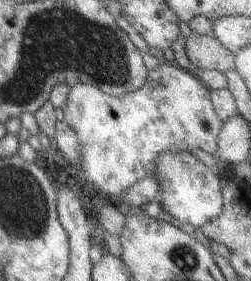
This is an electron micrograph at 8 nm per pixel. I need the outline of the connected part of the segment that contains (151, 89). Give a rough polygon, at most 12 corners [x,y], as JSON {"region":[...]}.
{"region":[[161,60],[139,90],[70,86],[71,173],[118,198],[163,152],[217,148],[210,89]]}

